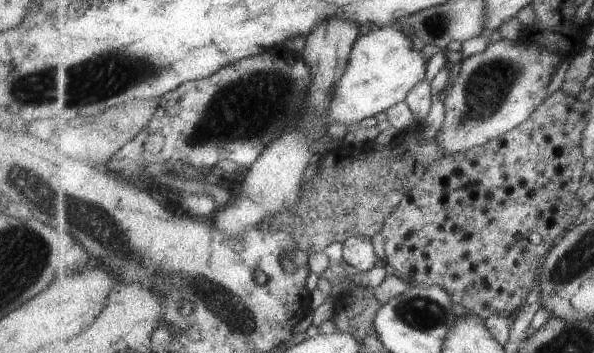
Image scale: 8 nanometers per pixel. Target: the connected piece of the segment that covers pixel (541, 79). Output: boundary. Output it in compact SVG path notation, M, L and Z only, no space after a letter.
M522 38L517 41L502 39L488 45L482 53L463 60L459 75L445 92L445 97L440 98L444 106L444 120L433 138L435 144L445 153L444 156L452 155L483 146L517 128L531 118L534 110L548 98L548 86L562 60L563 57L550 48L544 49Z

